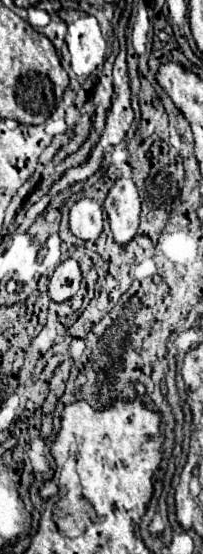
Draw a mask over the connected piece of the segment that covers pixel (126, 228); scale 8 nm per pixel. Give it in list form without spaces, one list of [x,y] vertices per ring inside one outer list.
[[[117,179],[107,193],[103,207],[109,215],[115,243],[127,245],[137,233],[139,213],[141,213],[139,193],[135,183],[131,179]]]

